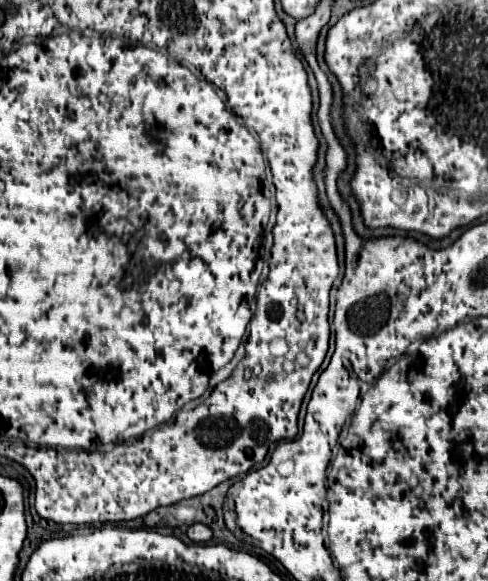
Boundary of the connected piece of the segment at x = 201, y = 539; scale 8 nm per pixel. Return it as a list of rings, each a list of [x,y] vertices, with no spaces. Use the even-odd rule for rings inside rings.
[[[193,523],[193,525],[187,527],[187,537],[195,543],[205,543],[213,537],[213,531],[203,523]]]

